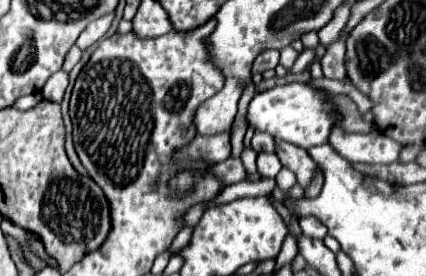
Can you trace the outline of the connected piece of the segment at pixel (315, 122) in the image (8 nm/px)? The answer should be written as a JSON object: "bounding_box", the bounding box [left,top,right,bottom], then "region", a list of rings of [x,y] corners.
{"bounding_box":[245,83,337,149],"region":[[[289,83],[289,85],[277,85],[273,89],[255,93],[255,97],[249,103],[249,111],[245,119],[253,131],[263,131],[273,135],[275,139],[293,143],[303,149],[311,149],[315,145],[327,143],[329,131],[335,125],[335,119],[333,119],[335,109],[337,107],[329,95],[305,83]]]}

